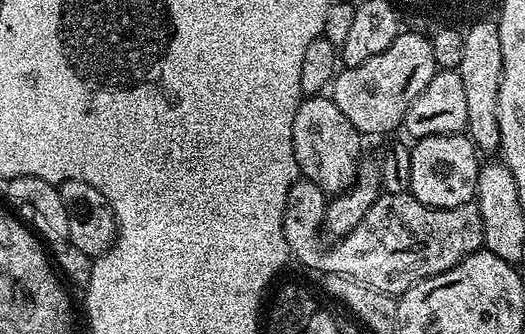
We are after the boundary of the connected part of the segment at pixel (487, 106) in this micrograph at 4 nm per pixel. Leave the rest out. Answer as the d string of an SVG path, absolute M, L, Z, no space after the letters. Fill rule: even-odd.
M479 18L471 29L463 32L465 54L461 54L458 66L461 83L465 85L465 102L469 109L467 115L466 135L470 136L480 153L500 151L501 130L497 124L497 94L503 63L501 62L501 34L494 19Z

